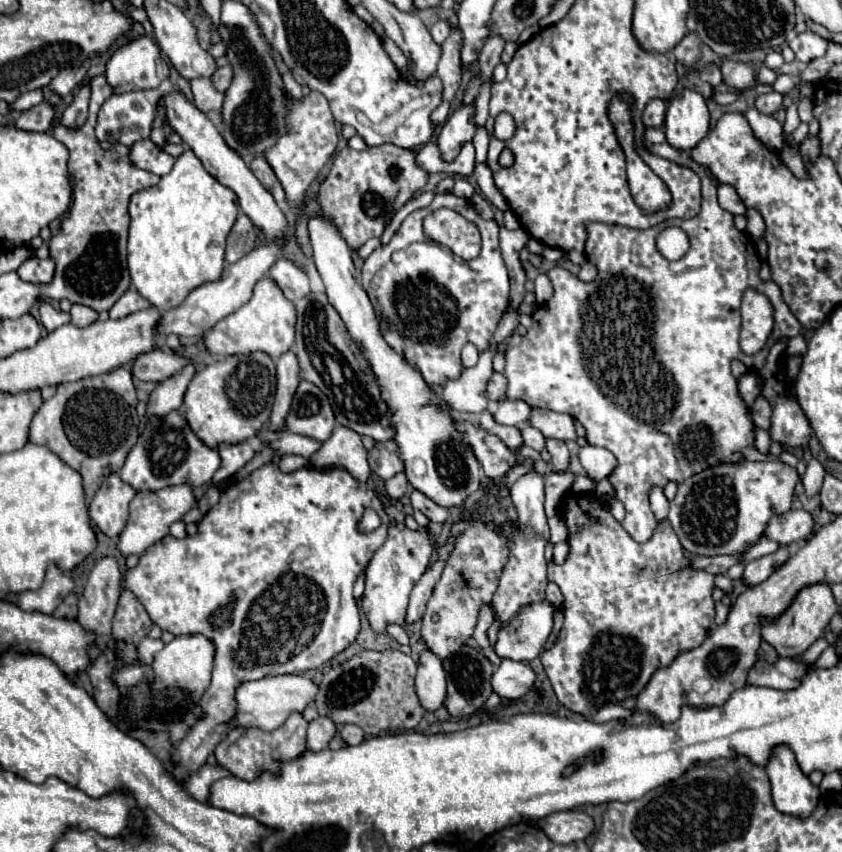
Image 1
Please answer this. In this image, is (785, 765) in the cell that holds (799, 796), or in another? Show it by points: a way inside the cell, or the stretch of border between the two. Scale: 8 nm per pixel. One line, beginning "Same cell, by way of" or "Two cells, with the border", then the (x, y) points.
Same cell, by way of (792, 783)

